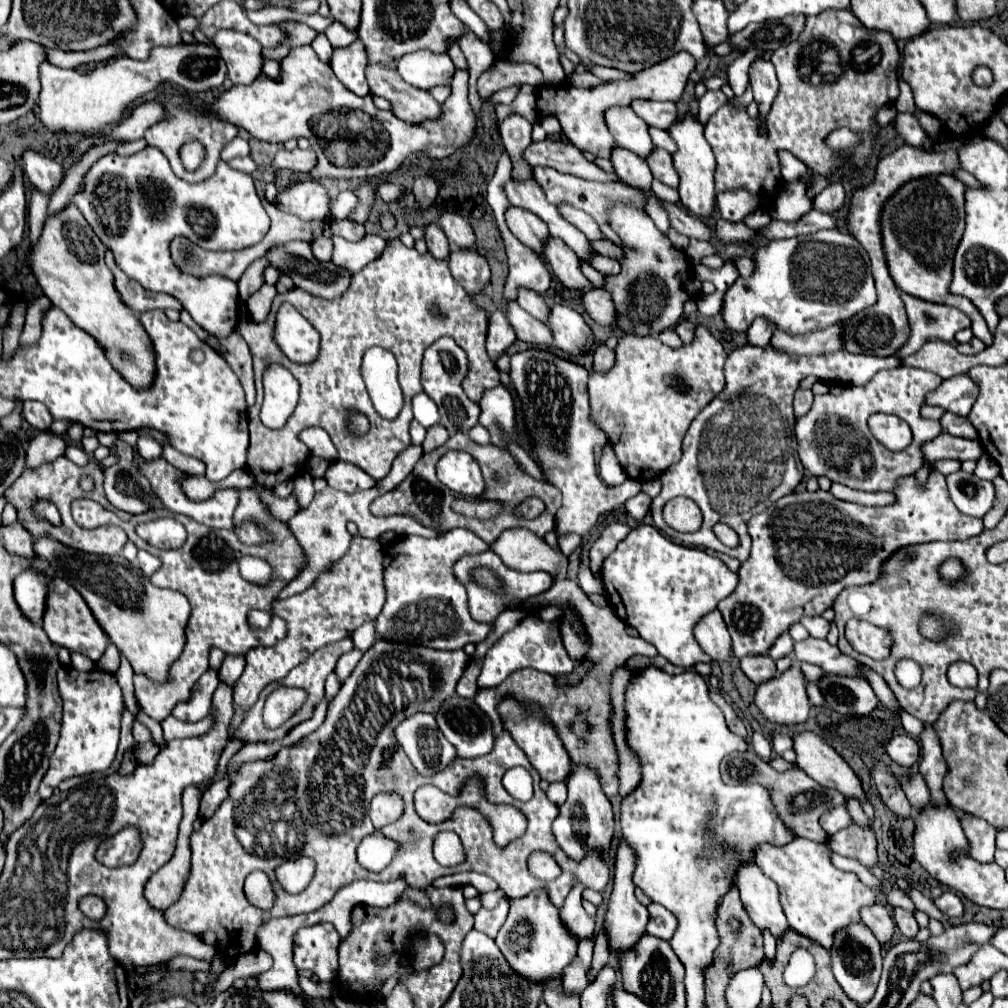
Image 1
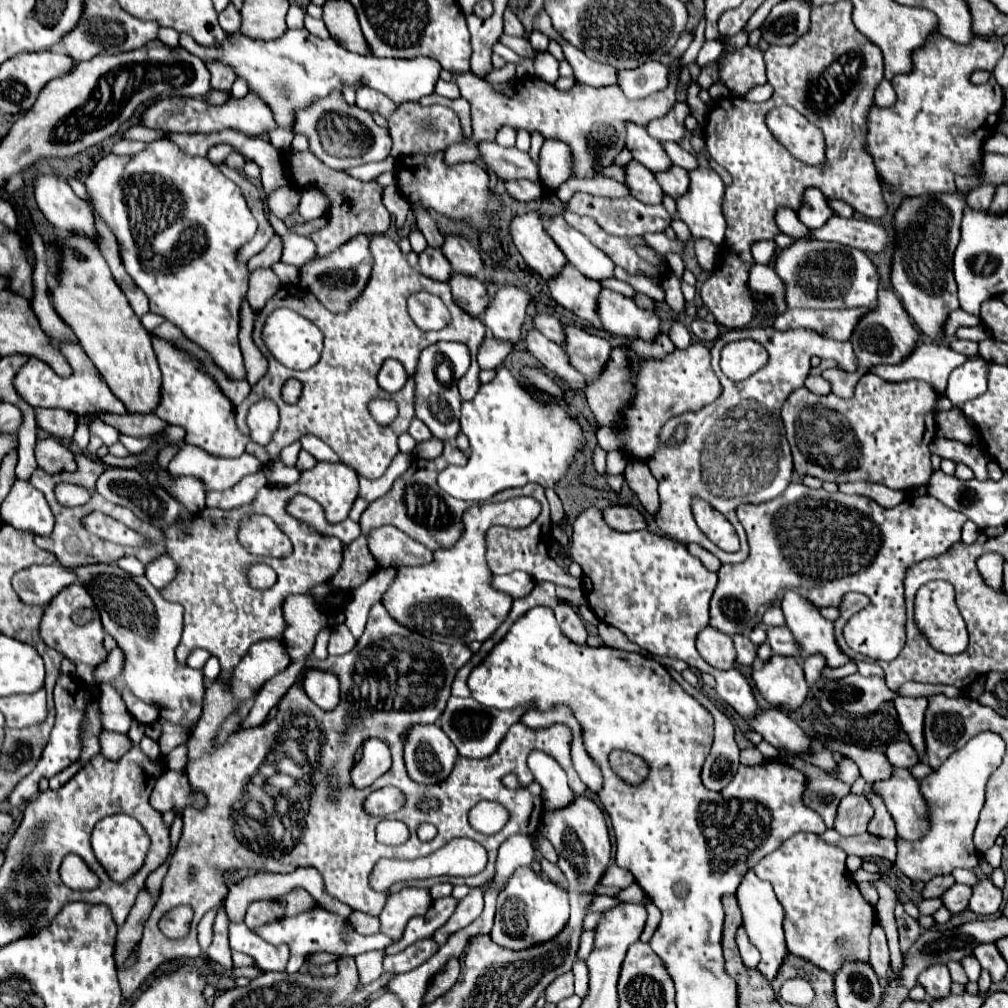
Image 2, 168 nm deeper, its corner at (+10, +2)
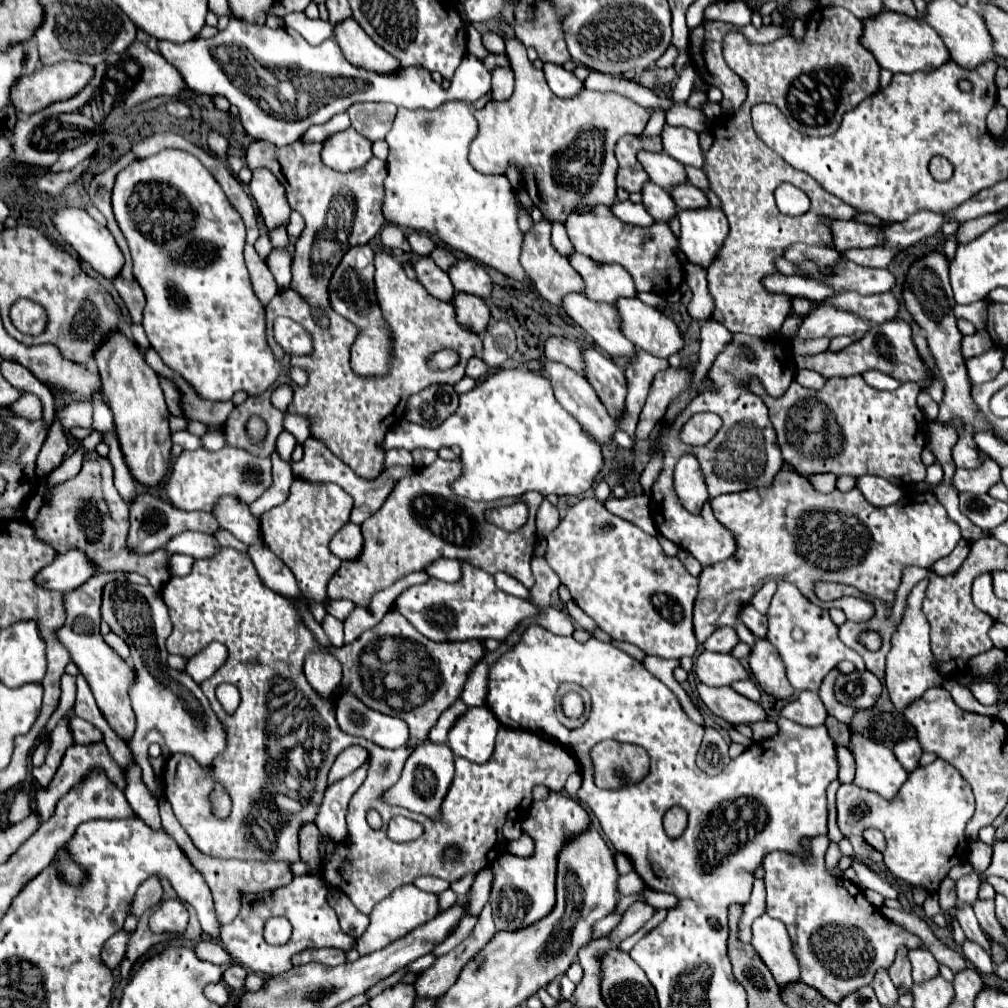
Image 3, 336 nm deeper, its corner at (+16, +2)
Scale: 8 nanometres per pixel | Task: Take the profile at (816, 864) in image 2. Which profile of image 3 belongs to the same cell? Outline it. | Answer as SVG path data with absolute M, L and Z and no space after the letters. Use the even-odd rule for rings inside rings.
M828 838L812 842L812 862L800 862L792 854L776 852L768 854L762 866L766 870L764 882L768 892L766 914L784 922L802 968L802 982L838 1006L842 998L870 986L880 968L890 968L898 948L924 948L924 942L890 922L870 902L856 902L856 892L826 872L824 854L828 844Z

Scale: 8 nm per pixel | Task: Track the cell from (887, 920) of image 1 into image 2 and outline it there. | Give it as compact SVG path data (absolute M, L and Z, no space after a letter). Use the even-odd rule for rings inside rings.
M876 922L870 932L870 964L874 966L878 978L886 980L890 976L890 952L880 922Z

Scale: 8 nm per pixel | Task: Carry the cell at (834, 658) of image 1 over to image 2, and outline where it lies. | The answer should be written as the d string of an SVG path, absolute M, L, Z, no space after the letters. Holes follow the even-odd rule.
M768 628L768 644L772 646L774 654L780 654L780 656L798 656L800 652L800 646L798 642L794 640L794 634L788 630L788 628Z

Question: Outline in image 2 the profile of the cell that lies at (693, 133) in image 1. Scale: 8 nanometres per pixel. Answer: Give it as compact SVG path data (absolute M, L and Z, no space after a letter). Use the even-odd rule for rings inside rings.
M702 166L690 170L688 178L690 178L690 188L682 196L678 196L678 200L676 200L678 218L682 222L686 222L686 226L692 232L692 238L708 238L720 246L724 240L724 230L726 230L726 220L722 216L724 184L712 168L702 168Z

